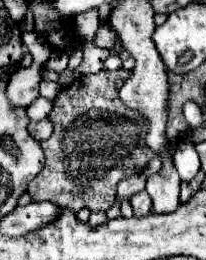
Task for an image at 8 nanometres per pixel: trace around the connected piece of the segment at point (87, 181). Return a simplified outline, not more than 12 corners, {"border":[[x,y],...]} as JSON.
{"border":[[113,72],[61,88],[35,202],[109,210],[155,156]]}

